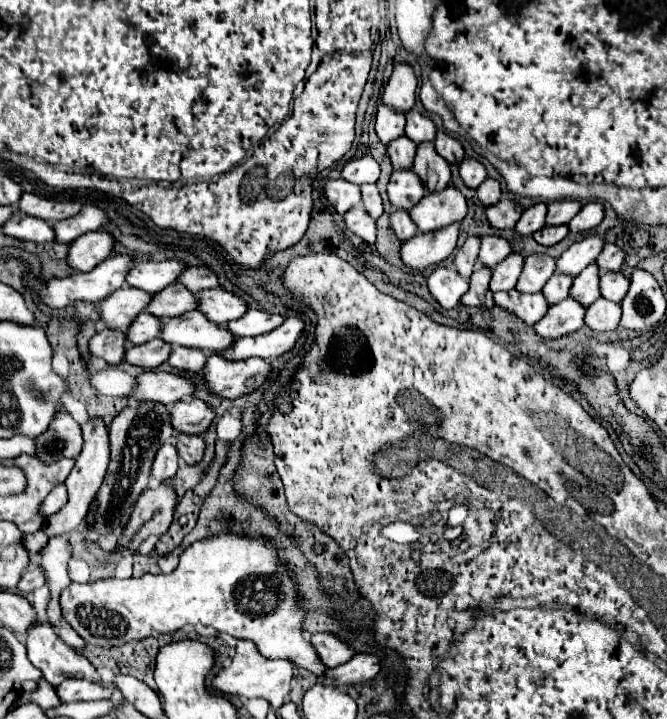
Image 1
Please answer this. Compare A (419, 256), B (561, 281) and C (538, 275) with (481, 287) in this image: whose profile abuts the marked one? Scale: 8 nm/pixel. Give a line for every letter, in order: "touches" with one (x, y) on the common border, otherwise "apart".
A: apart
B: apart
C: apart

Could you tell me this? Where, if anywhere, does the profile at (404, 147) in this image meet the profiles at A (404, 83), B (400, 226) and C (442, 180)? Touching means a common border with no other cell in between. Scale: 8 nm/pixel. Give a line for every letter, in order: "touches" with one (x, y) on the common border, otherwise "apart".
A: apart
B: apart
C: touches (414, 156)

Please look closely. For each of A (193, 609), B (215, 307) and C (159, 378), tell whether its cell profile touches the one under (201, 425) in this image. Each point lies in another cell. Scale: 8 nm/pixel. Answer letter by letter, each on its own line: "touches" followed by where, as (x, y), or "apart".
A: apart
B: apart
C: touches (182, 399)

